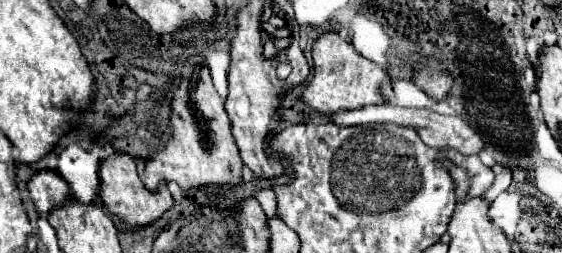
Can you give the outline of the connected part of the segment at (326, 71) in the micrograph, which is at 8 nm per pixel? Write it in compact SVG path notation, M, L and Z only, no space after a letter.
M329 32L323 34L313 44L313 60L315 70L309 86L303 92L303 102L319 112L341 112L341 110L355 110L367 104L381 102L381 80L385 72L373 64L371 60L359 56L351 44L347 44L339 34Z

